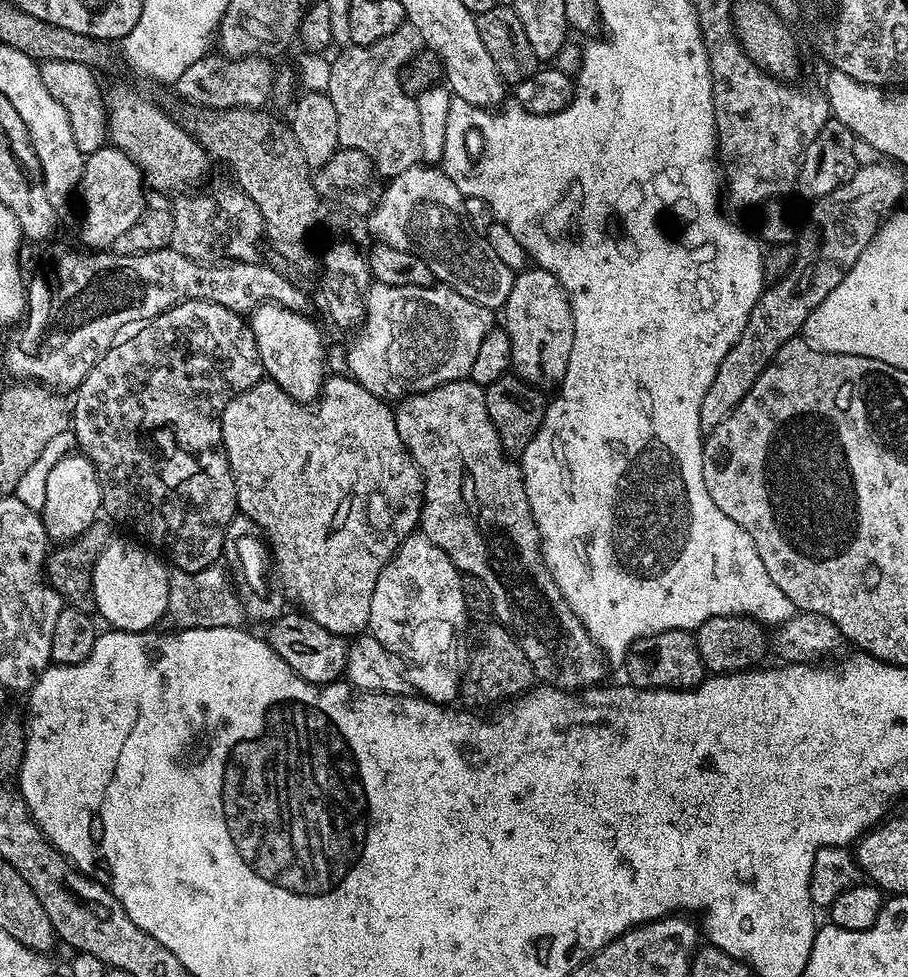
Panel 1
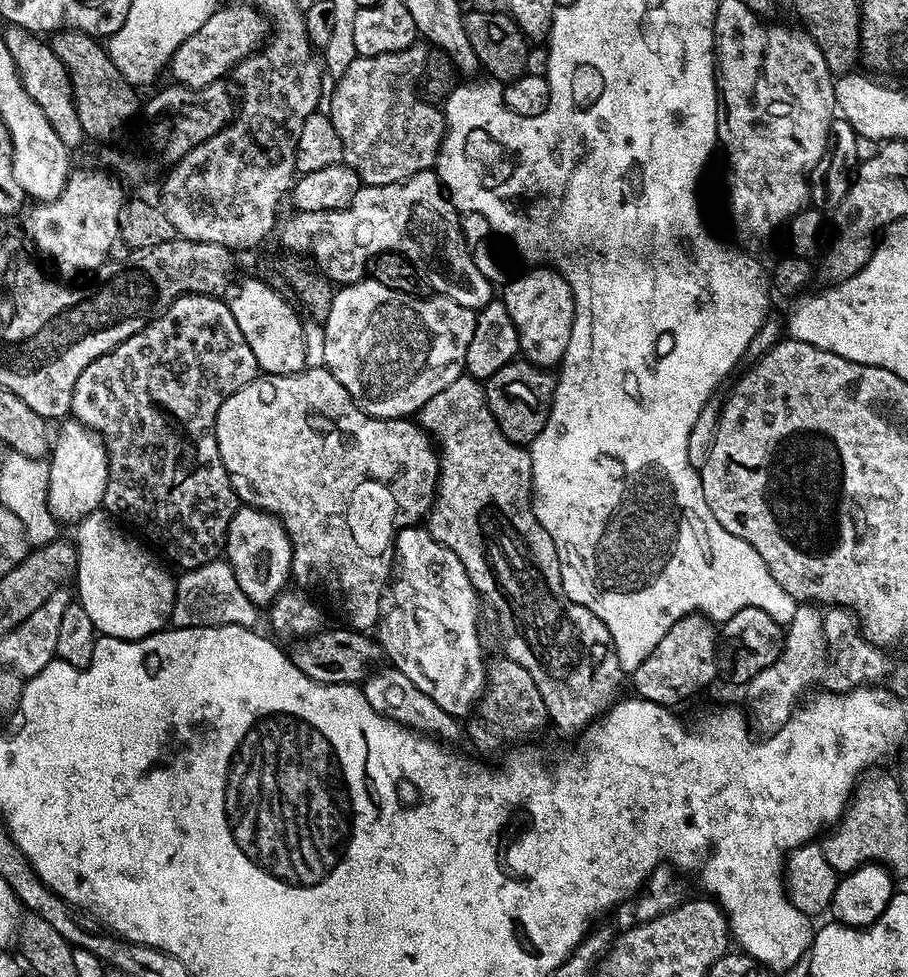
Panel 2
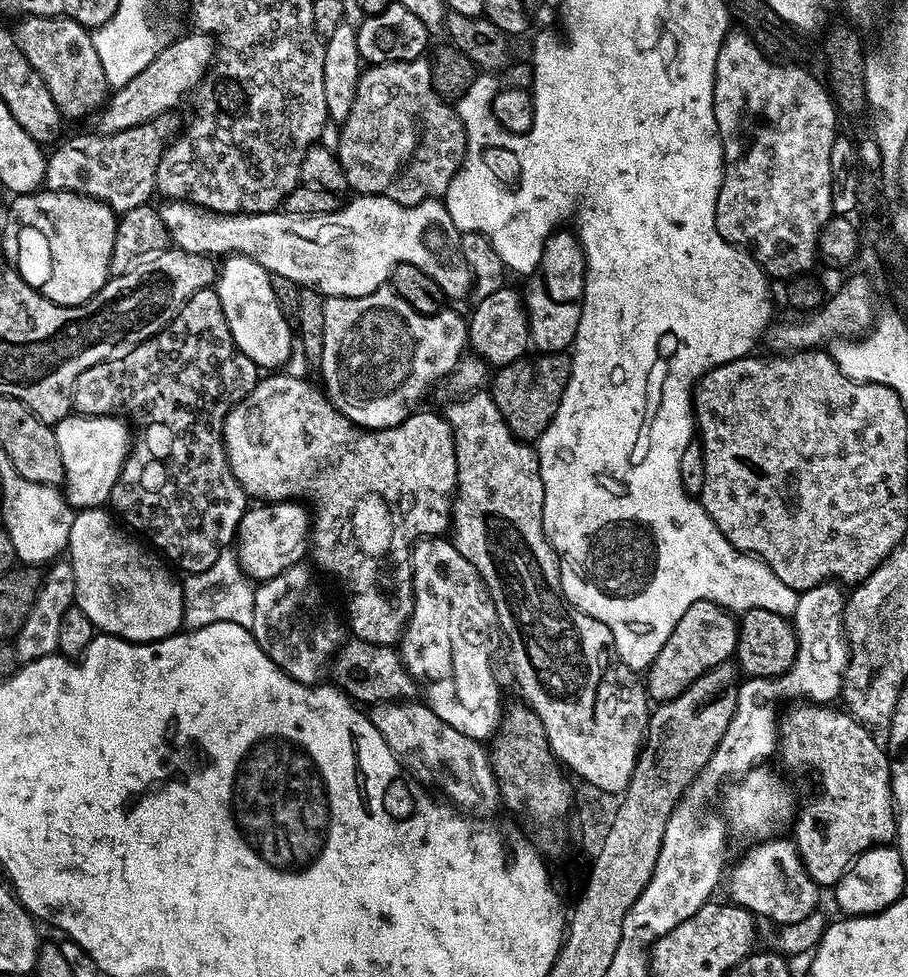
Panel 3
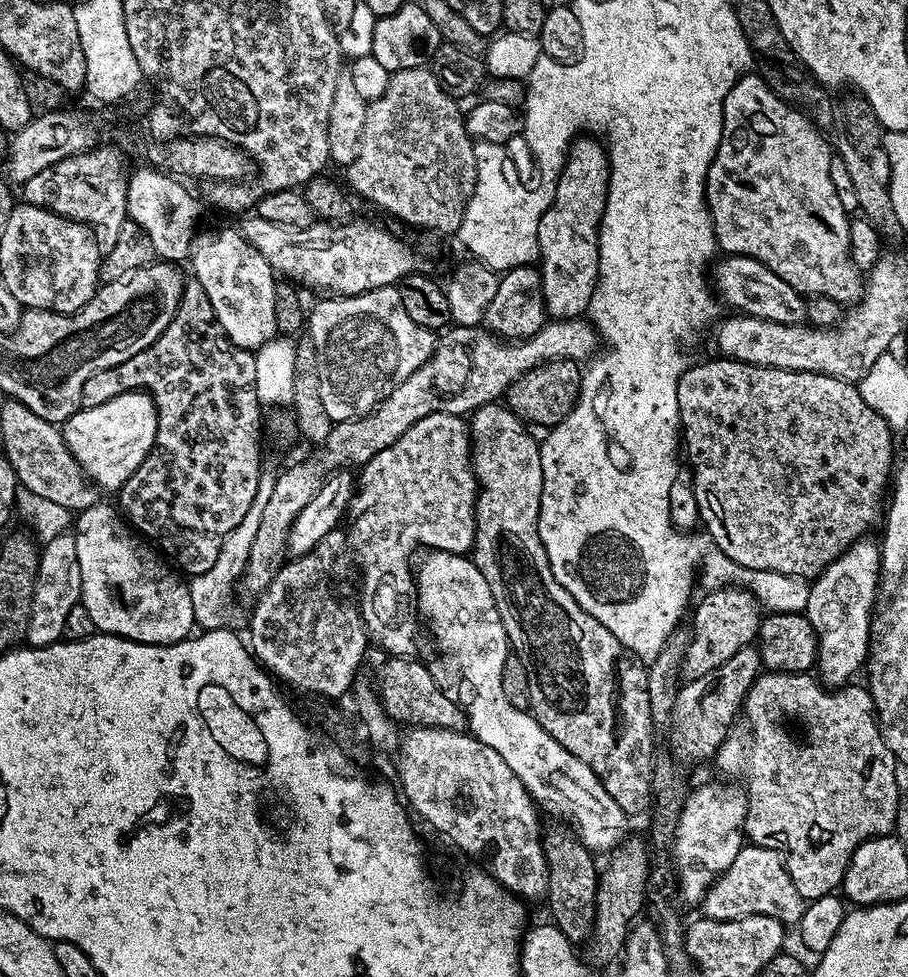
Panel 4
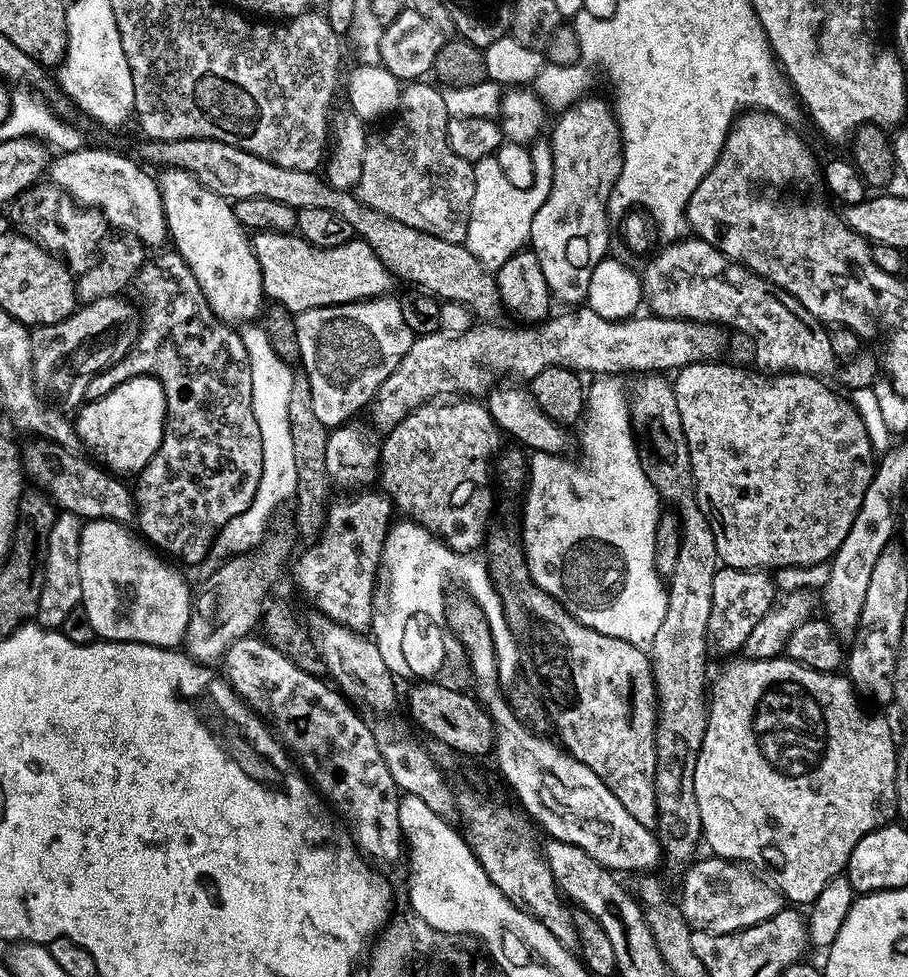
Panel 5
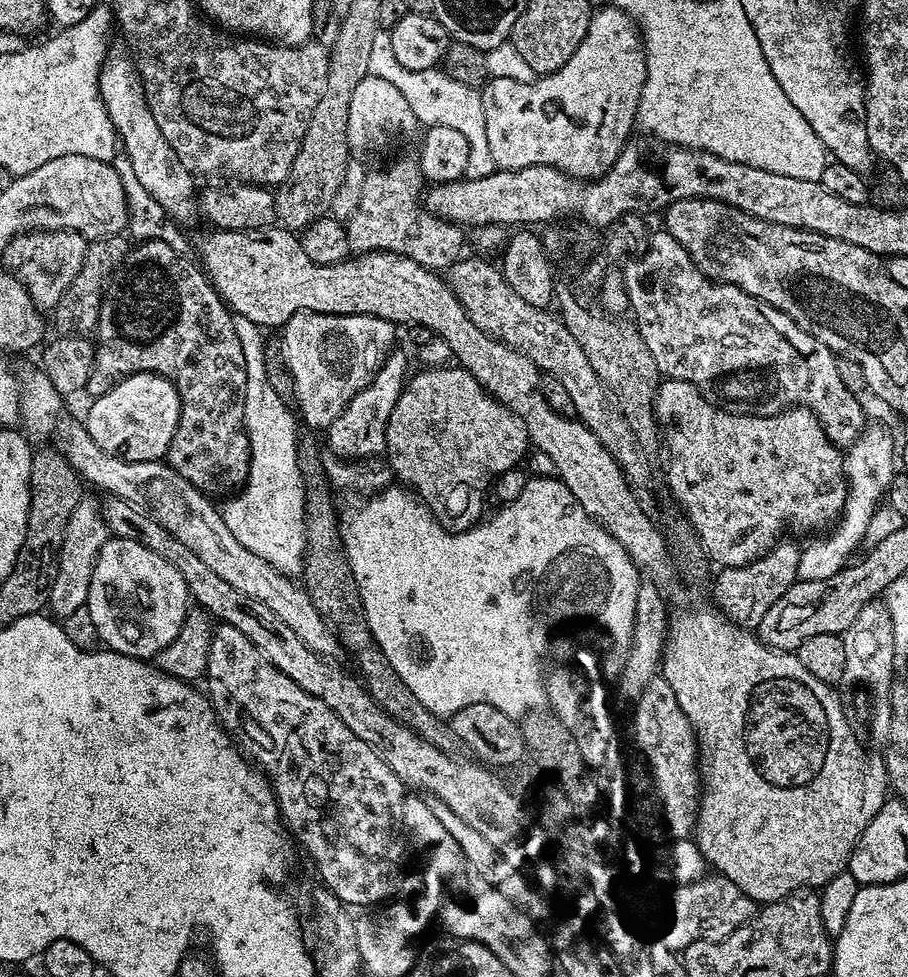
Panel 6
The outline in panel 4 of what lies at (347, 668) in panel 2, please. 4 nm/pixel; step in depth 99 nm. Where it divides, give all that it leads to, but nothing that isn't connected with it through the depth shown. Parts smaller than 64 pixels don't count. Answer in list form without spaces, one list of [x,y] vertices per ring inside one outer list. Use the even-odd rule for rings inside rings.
[[[394,656],[385,659],[380,668],[378,695],[385,714],[397,725],[427,726],[430,728],[452,728],[460,730],[465,727],[464,711],[451,695],[448,696],[436,685],[432,672],[416,658]]]

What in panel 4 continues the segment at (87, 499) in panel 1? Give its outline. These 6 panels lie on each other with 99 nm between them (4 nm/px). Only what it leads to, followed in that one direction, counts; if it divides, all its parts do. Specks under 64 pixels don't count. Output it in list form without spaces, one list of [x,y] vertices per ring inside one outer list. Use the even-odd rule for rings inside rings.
[[[123,392],[102,406],[81,407],[71,413],[62,425],[64,441],[74,454],[78,466],[82,466],[85,476],[96,485],[112,494],[120,488],[142,466],[146,454],[154,446],[156,437],[156,403],[147,392]]]

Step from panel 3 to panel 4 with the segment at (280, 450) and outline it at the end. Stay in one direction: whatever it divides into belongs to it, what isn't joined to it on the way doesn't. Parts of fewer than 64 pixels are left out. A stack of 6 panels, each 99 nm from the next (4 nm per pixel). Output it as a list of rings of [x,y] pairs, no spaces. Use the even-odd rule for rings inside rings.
[[[431,412],[428,416],[423,416],[418,422],[414,422],[414,426],[410,426],[406,430],[406,434],[402,434],[402,438],[398,438],[390,446],[386,446],[386,450],[382,450],[378,454],[374,454],[374,458],[370,458],[370,462],[366,462],[359,469],[358,483],[355,485],[355,495],[347,508],[346,513],[346,535],[350,545],[351,555],[354,557],[355,567],[360,568],[360,584],[358,582],[358,605],[360,609],[361,620],[367,632],[367,639],[377,644],[382,651],[388,652],[389,657],[407,656],[411,657],[412,652],[416,648],[416,620],[418,624],[418,608],[414,603],[414,560],[412,564],[412,551],[419,544],[425,544],[425,549],[435,550],[437,552],[449,552],[450,554],[458,554],[463,556],[471,553],[472,543],[476,537],[476,476],[472,473],[472,446],[468,434],[468,425],[459,416],[451,416],[445,412]]]

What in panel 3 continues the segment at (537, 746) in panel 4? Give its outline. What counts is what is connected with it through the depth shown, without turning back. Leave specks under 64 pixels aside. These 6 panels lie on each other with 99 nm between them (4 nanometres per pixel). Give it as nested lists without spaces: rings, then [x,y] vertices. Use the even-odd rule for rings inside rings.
[[[421,538],[411,545],[410,563],[412,578],[412,616],[408,619],[408,627],[400,637],[398,651],[404,660],[408,672],[417,685],[425,692],[427,703],[446,722],[446,726],[454,726],[462,734],[484,742],[495,736],[496,729],[500,727],[502,719],[502,704],[500,708],[500,695],[502,689],[495,684],[491,673],[492,635],[497,635],[498,621],[496,607],[490,598],[488,588],[482,578],[458,554],[458,550],[448,538]]]

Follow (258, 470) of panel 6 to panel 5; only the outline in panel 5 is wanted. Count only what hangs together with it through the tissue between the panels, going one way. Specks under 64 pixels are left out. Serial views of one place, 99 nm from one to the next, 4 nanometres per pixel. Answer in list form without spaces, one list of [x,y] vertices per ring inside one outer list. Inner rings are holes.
[[[259,323],[243,325],[239,329],[242,338],[242,346],[246,346],[248,351],[248,361],[250,362],[250,390],[252,391],[252,405],[254,406],[254,419],[258,422],[258,434],[262,434],[262,478],[258,478],[258,490],[254,494],[254,502],[246,506],[246,510],[238,518],[230,518],[226,526],[220,529],[219,539],[224,539],[226,547],[232,554],[244,554],[249,551],[248,544],[259,545],[266,535],[268,523],[272,520],[272,515],[279,510],[280,504],[284,504],[293,499],[296,495],[296,475],[294,474],[294,446],[290,439],[290,390],[292,389],[293,369],[270,346],[270,338],[266,338],[266,330]]]

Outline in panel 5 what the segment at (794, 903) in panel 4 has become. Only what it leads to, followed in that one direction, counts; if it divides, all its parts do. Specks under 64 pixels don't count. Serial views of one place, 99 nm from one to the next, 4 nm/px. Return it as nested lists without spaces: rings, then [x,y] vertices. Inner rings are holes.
[[[719,858],[707,859],[697,859],[683,873],[684,885],[680,888],[680,900],[678,899],[680,912],[695,931],[741,932],[743,928],[769,920],[786,907],[786,901],[781,896],[779,888],[769,881],[768,885],[766,881],[759,880],[752,873],[755,871],[749,870],[739,862],[729,862]]]

